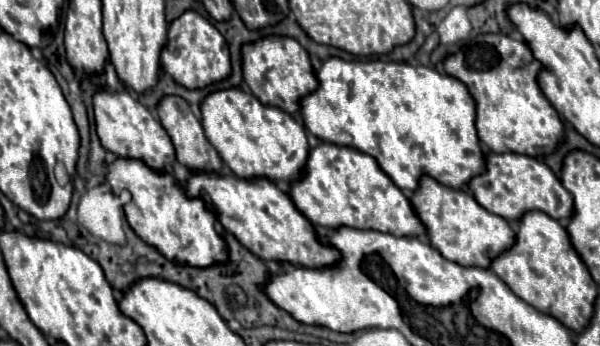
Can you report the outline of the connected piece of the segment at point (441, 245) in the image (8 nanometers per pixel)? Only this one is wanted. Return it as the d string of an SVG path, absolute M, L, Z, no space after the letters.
M423 176L419 180L419 188L411 196L411 204L421 222L427 226L431 244L443 252L447 260L455 260L455 264L491 268L491 260L515 244L515 230L505 218L487 212L469 192L443 186L431 176Z

